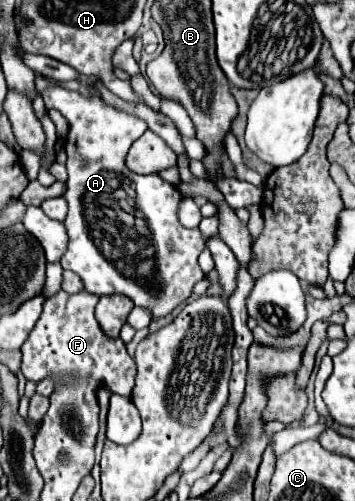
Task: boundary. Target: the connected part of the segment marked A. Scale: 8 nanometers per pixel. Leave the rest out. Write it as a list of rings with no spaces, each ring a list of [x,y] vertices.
[[[59,86],[47,88],[41,92],[41,96],[48,109],[59,110],[69,122],[69,138],[65,144],[69,180],[63,194],[69,204],[69,214],[63,222],[69,244],[61,258],[65,270],[75,272],[81,278],[85,290],[95,296],[129,296],[135,306],[147,308],[155,320],[171,314],[191,296],[193,284],[205,278],[197,264],[197,256],[205,250],[205,242],[197,228],[189,230],[179,224],[177,204],[183,196],[173,184],[161,180],[157,174],[139,176],[125,166],[127,150],[147,130],[147,122],[131,112],[123,112],[105,104],[101,92],[95,86],[89,86],[89,96]]]

